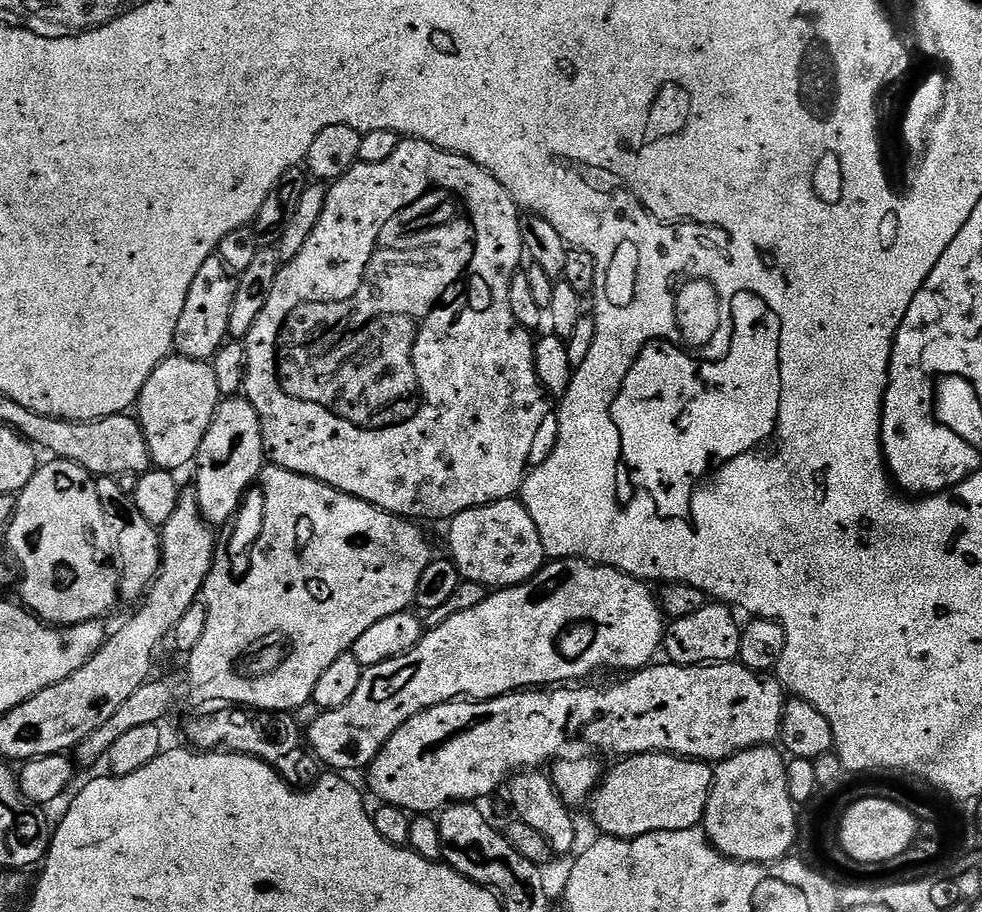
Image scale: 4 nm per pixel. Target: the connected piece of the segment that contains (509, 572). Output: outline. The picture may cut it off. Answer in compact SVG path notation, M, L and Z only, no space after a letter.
M516 498L478 506L455 516L447 525L450 558L460 572L461 581L478 582L485 590L516 588L527 584L546 563L538 526Z

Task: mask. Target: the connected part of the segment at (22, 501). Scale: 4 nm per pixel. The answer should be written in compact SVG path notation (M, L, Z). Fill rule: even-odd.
M73 460L49 461L37 467L34 478L16 496L16 509L6 533L8 552L20 567L19 599L23 607L53 626L85 624L88 620L101 619L103 612L110 611L120 596L120 573L114 563L114 532L102 510L92 473Z

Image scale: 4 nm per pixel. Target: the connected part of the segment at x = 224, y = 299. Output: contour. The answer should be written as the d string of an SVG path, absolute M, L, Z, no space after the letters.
M219 255L206 258L206 262L202 262L190 286L190 294L186 294L186 306L182 306L182 318L178 318L178 330L174 334L174 348L179 355L191 360L211 361L216 351L229 339L230 306L234 306L235 289L236 280L233 273L225 266Z

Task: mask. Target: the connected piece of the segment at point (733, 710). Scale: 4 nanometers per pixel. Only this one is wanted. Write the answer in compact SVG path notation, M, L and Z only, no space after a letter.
M671 662L653 663L651 666L641 668L629 675L625 684L612 684L609 688L580 688L584 686L556 686L551 690L521 690L509 692L506 696L495 696L492 700L477 700L475 702L453 702L439 704L430 710L422 710L422 714L414 714L382 746L382 750L372 760L366 769L368 775L367 791L377 796L377 801L393 804L404 809L409 814L436 814L448 807L449 804L461 802L480 802L483 796L492 796L496 791L503 789L509 779L525 770L536 770L540 764L551 765L561 759L568 748L568 732L580 736L592 748L600 752L609 752L615 758L627 758L640 756L644 752L667 752L669 756L683 756L690 760L702 760L705 762L719 762L730 758L739 752L745 752L748 748L772 746L780 739L780 727L784 725L784 706L786 703L786 689L775 675L755 672L745 664L729 662L726 664L706 664L694 666L682 666Z

